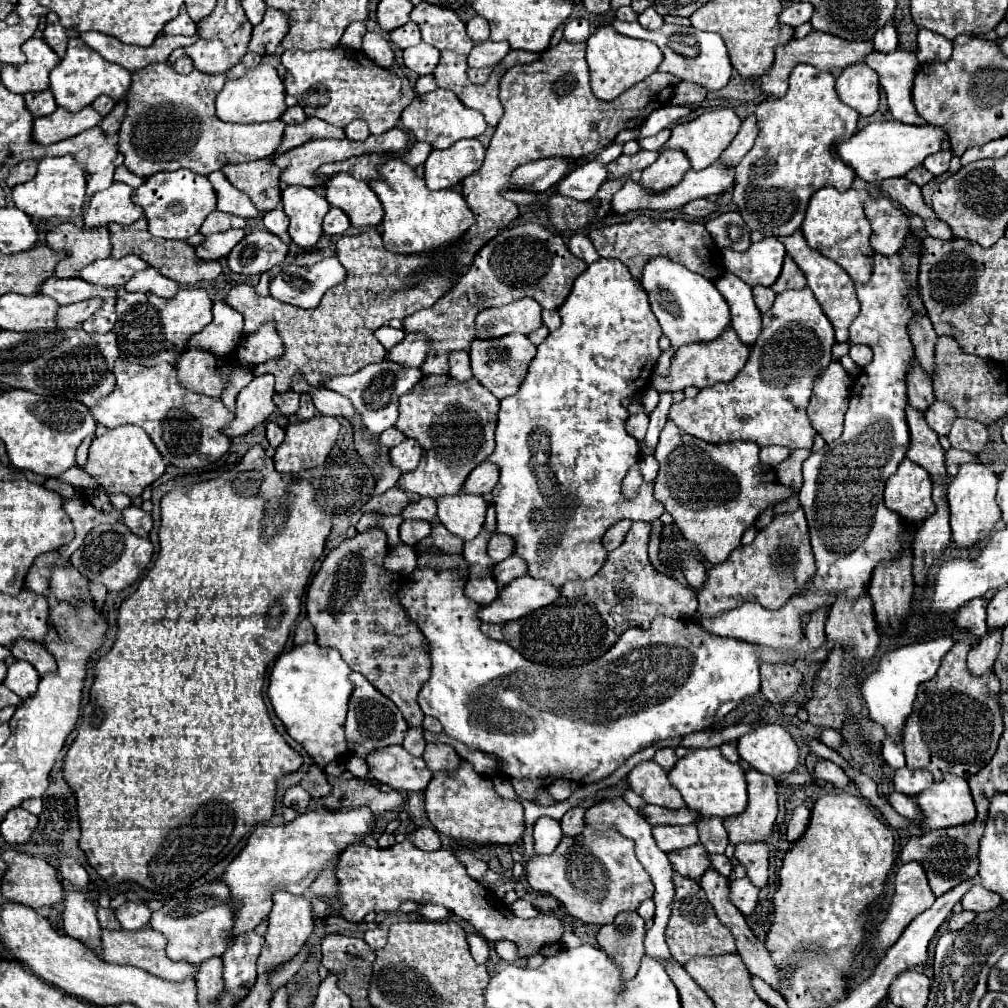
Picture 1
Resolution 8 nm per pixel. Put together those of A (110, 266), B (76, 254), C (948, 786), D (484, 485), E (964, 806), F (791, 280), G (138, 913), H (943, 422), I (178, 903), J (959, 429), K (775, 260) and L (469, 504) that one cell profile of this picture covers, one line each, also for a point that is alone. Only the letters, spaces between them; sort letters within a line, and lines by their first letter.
A
B
C E
D
F
G
H
I
J
K
L

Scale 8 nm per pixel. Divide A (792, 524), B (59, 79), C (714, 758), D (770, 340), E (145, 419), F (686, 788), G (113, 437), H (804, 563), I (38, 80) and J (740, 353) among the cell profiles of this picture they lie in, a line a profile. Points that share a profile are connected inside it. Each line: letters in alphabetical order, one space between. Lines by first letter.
A H
B
C F
D
E
G
I
J

